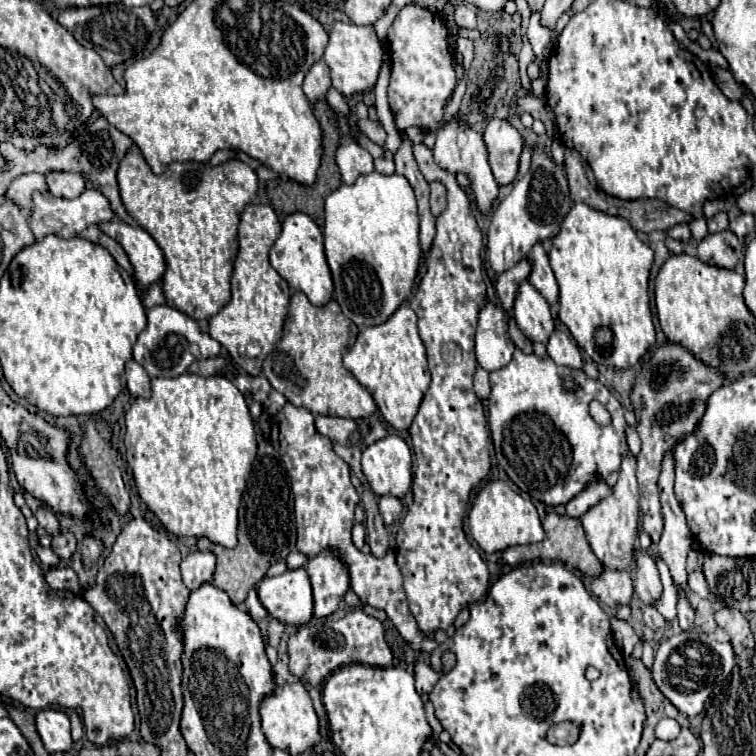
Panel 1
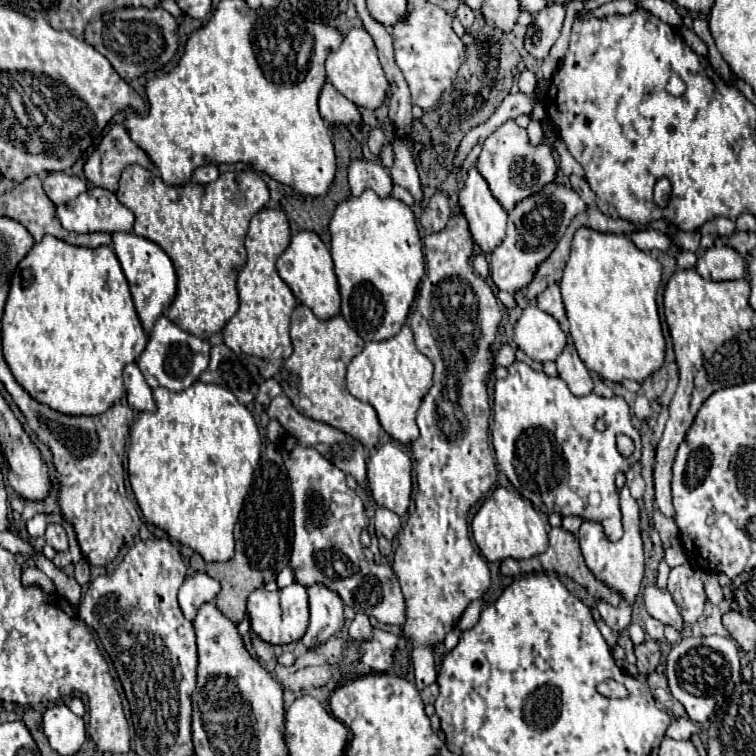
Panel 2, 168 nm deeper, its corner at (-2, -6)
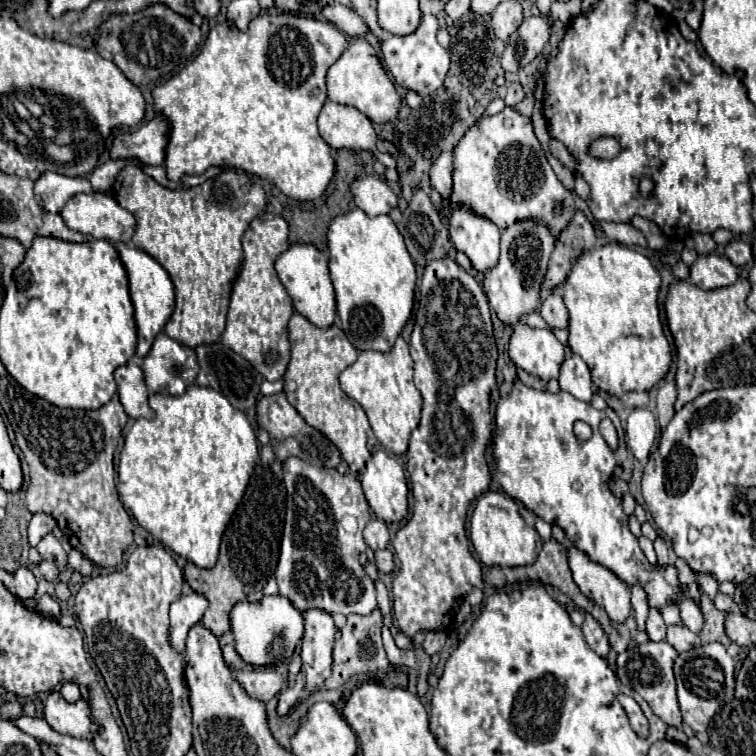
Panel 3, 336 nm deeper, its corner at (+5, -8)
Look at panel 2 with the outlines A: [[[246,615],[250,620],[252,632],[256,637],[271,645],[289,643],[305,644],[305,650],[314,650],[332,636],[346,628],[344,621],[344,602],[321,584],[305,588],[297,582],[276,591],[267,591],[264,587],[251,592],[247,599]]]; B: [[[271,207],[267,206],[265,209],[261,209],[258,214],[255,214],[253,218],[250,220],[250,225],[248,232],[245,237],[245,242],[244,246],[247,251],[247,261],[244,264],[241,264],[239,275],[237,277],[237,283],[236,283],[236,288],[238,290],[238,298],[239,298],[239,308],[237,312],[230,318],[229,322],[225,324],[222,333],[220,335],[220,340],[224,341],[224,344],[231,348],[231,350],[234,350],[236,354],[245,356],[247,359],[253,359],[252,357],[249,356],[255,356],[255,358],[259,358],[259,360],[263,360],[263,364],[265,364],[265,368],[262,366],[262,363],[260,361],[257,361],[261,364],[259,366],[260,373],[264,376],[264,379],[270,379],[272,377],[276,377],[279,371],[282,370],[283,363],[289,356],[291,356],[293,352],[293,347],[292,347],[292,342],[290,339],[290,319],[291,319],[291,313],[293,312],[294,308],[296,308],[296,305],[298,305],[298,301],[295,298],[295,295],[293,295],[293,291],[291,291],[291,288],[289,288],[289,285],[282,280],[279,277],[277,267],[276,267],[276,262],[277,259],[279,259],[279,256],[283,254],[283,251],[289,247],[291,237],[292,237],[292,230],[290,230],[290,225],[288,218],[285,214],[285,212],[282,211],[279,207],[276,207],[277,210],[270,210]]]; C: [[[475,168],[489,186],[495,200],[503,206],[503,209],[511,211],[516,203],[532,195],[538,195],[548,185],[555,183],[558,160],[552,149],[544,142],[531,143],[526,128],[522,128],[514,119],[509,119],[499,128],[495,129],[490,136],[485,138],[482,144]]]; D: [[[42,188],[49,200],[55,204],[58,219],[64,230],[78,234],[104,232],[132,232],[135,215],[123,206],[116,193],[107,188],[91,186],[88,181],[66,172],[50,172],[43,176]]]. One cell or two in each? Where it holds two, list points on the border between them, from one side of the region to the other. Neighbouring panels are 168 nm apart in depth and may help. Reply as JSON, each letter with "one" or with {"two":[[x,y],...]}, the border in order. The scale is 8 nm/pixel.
{"A":{"two":[[308,589],[309,620],[300,642]]},"B":"one","C":"one","D":{"two":[[90,185],[71,201],[59,204],[56,207]]}}

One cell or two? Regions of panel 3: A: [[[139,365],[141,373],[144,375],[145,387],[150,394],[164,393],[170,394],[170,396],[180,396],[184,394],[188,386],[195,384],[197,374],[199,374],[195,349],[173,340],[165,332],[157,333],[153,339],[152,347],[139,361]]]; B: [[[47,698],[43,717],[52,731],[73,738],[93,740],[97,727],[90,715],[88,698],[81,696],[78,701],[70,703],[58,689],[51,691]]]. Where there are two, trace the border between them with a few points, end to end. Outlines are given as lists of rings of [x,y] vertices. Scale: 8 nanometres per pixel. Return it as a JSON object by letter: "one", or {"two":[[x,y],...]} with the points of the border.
{"A":"one","B":"one"}

